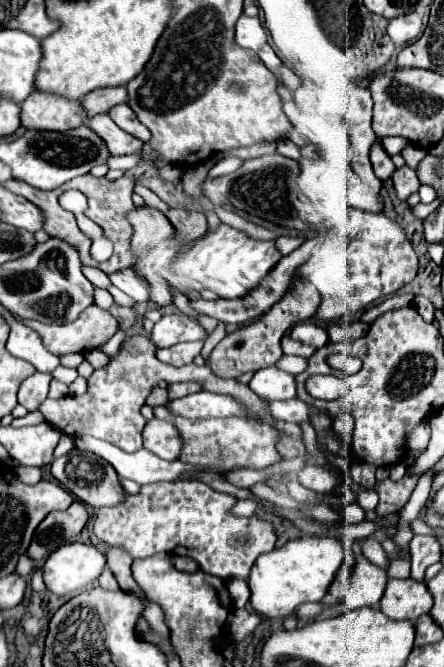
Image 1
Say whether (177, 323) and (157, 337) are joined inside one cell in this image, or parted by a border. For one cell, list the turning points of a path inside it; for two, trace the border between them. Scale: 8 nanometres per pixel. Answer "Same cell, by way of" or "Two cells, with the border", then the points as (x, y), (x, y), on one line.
Same cell, by way of (165, 327)

